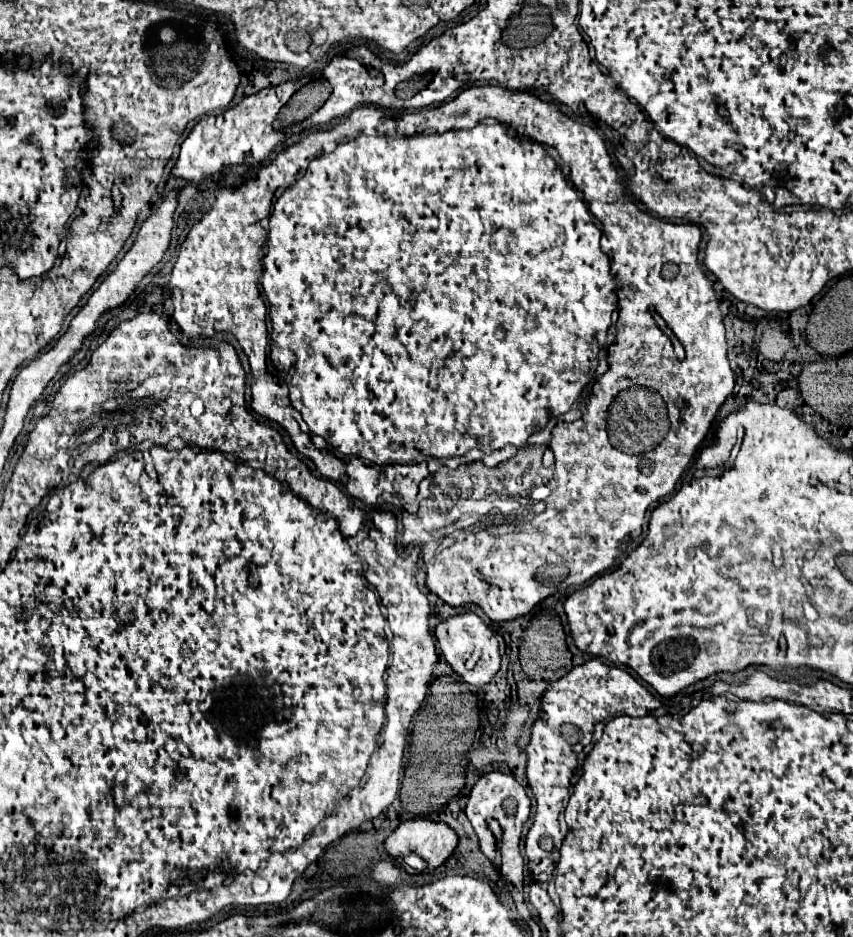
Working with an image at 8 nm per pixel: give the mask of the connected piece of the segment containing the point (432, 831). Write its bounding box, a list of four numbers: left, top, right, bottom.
[384,819,458,869]

